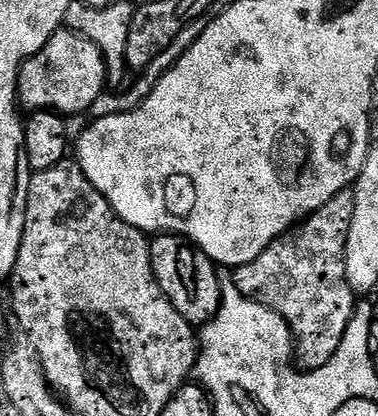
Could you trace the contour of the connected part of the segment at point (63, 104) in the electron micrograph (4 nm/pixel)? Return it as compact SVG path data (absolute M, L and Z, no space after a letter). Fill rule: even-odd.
M61 29L20 67L18 99L32 111L55 111L65 117L76 115L79 111L88 113L94 101L106 91L107 78L108 67L98 45L78 31Z

